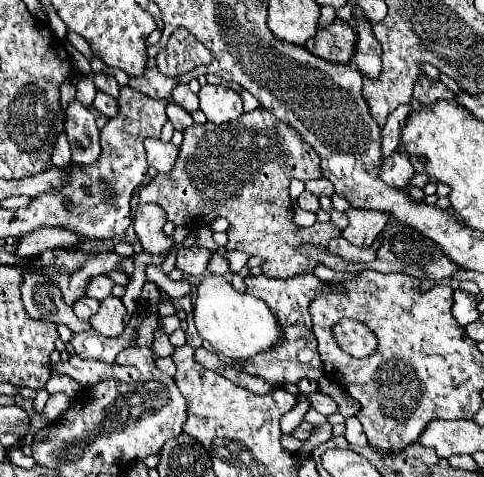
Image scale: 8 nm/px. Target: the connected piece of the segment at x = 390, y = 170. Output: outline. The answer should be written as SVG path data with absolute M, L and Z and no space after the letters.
M394 152L390 158L384 160L380 166L380 178L394 188L406 188L406 184L414 178L414 168L404 154Z

